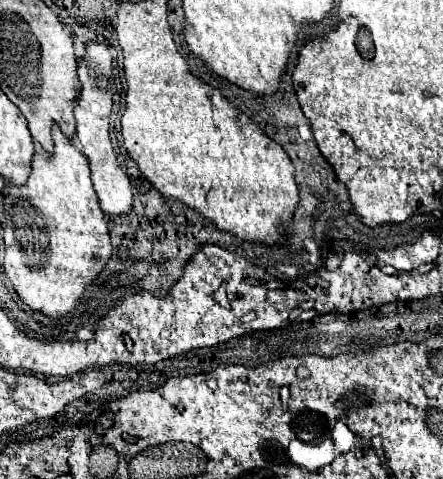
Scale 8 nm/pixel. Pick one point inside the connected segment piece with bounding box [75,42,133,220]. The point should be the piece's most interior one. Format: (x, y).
(112, 185)

